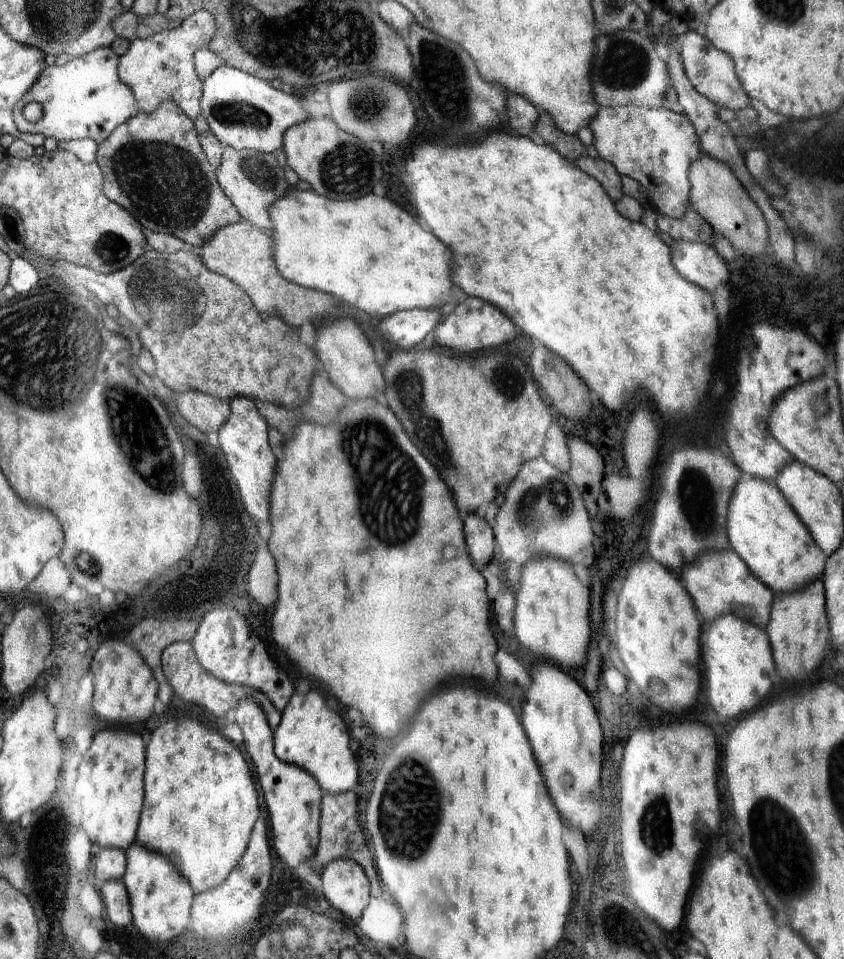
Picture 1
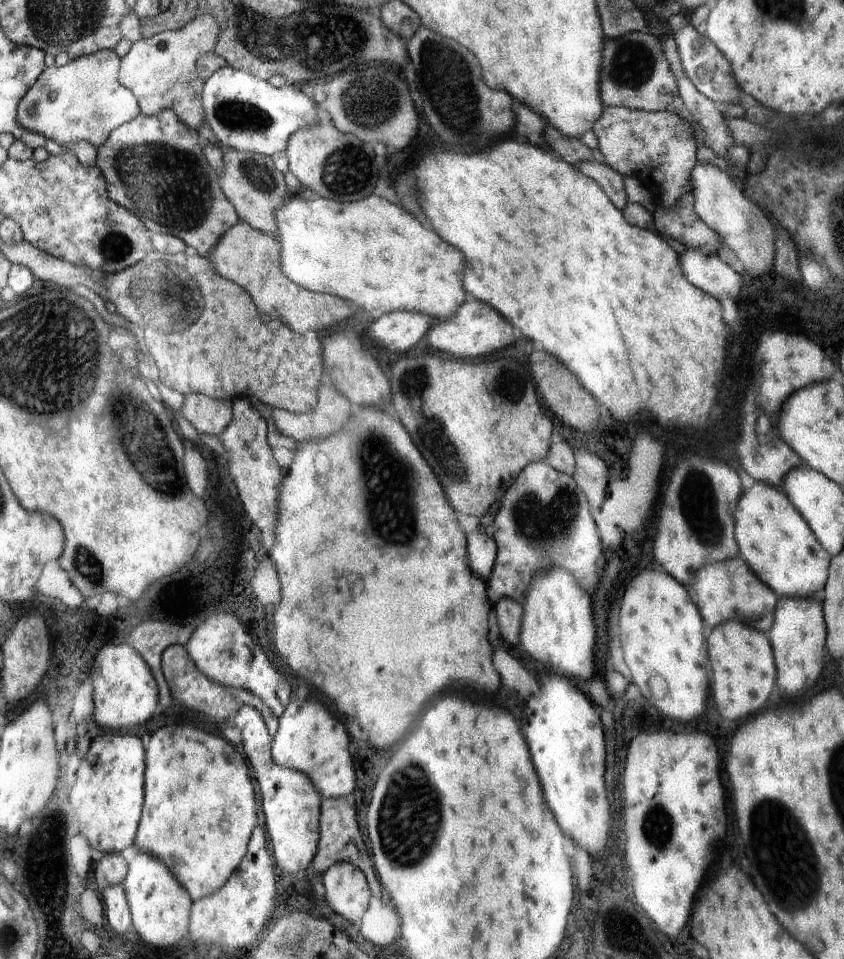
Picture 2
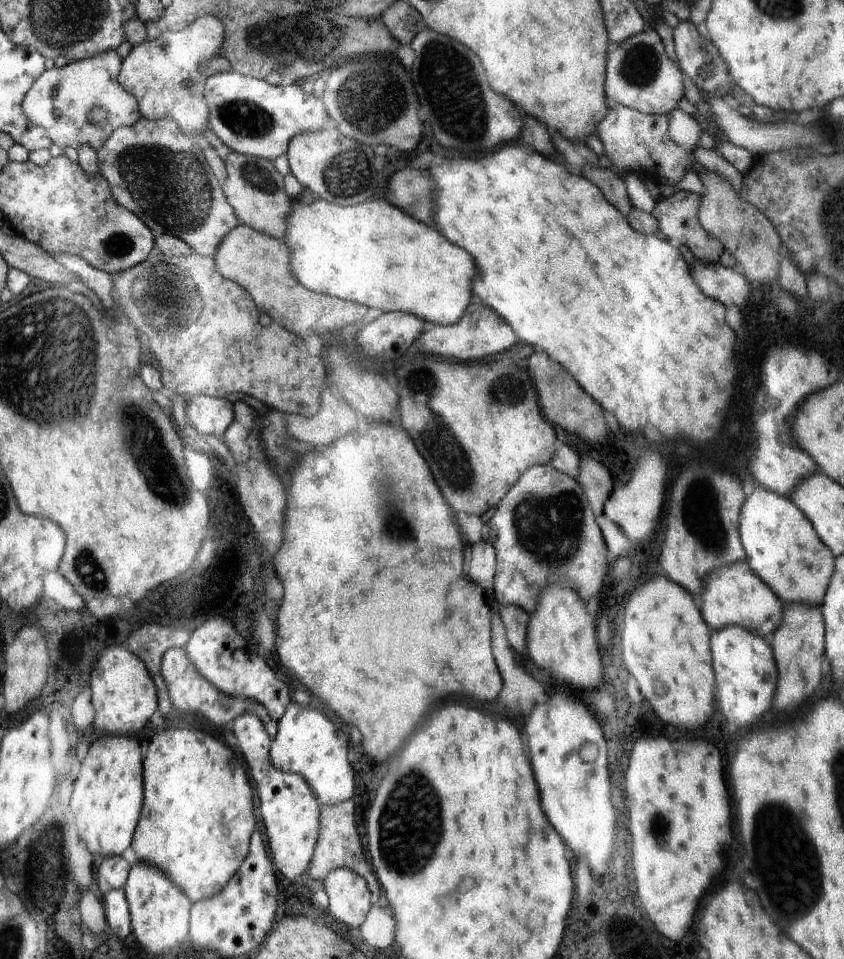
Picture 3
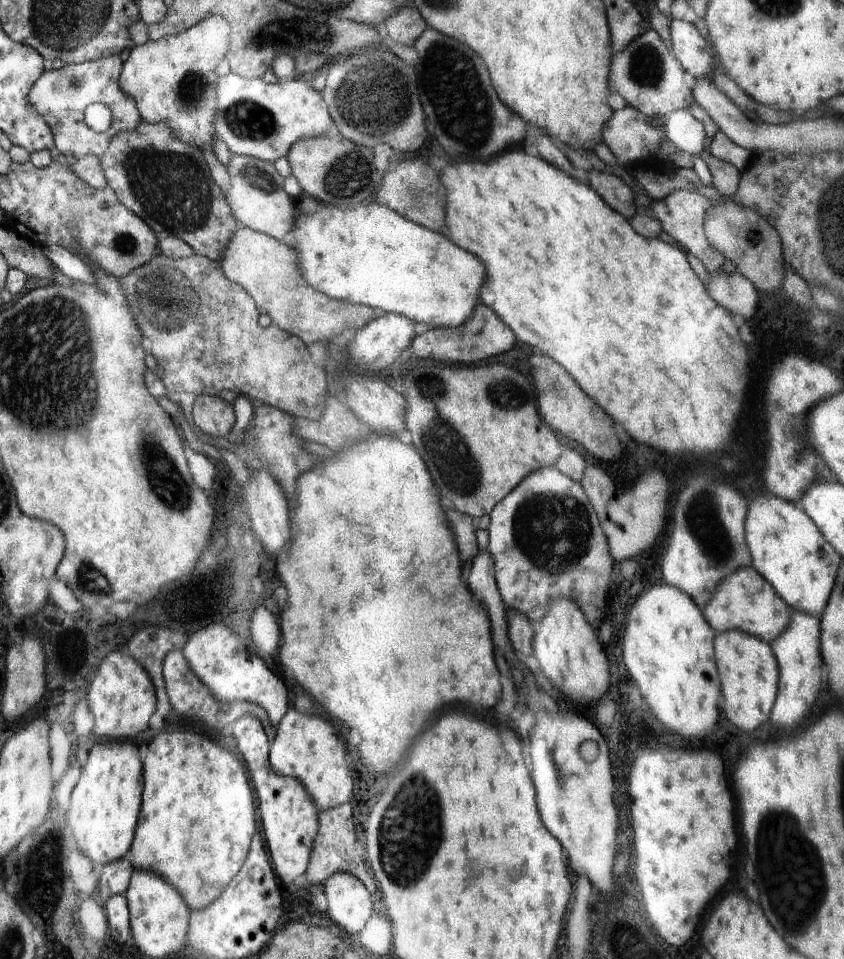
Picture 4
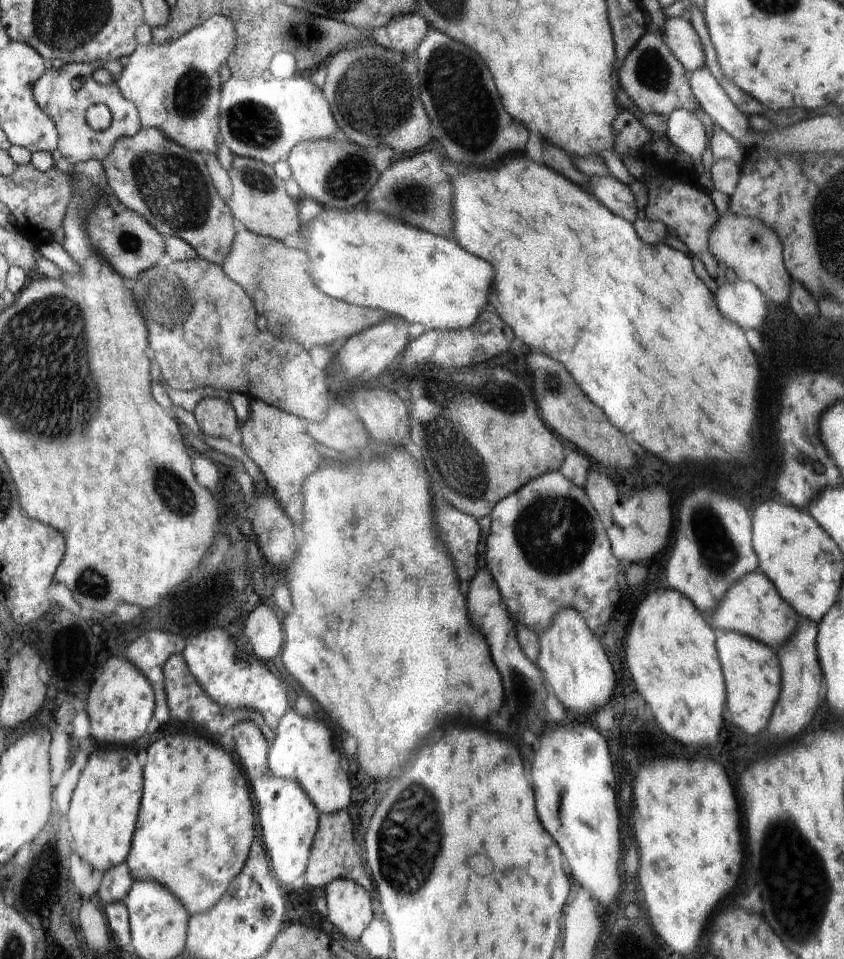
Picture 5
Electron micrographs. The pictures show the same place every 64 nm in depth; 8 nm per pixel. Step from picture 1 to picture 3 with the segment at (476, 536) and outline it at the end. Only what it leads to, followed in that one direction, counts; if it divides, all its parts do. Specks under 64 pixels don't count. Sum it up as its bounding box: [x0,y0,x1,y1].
[467,540,496,598]

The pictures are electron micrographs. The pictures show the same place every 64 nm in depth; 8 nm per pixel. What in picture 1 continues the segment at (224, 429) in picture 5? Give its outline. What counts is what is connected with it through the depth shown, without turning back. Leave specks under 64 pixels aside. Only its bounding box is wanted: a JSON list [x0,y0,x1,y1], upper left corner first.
[176,392,230,432]

